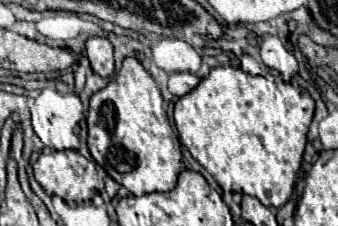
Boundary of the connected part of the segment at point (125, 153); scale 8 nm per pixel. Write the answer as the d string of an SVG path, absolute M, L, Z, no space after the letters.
M127 57L117 77L91 97L87 127L93 159L133 195L171 191L177 185L183 159L181 144L175 128L169 125L157 83L135 57Z

